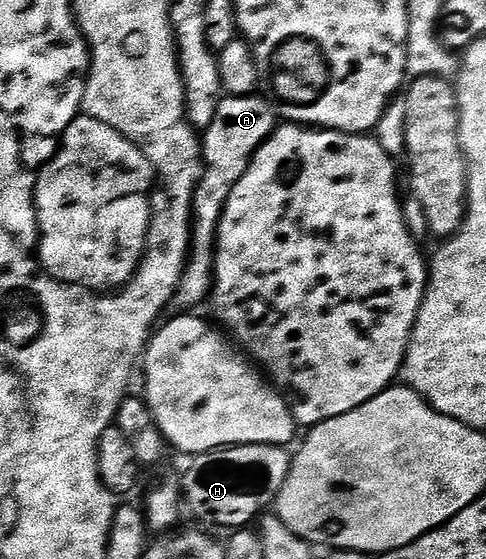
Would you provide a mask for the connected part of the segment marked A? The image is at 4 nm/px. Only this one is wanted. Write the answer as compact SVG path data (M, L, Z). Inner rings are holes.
M226 95L219 102L219 110L215 110L215 122L203 130L201 142L201 158L203 167L201 180L197 183L197 189L193 192L193 222L191 225L191 255L186 263L185 272L181 276L181 282L177 292L173 296L172 307L177 310L193 310L196 304L201 304L210 299L213 278L215 275L215 253L217 250L217 228L221 224L221 215L227 206L227 198L231 198L231 190L247 174L247 166L253 161L253 155L261 149L261 144L273 129L278 127L279 117L273 111L272 104L264 95L252 96Z

